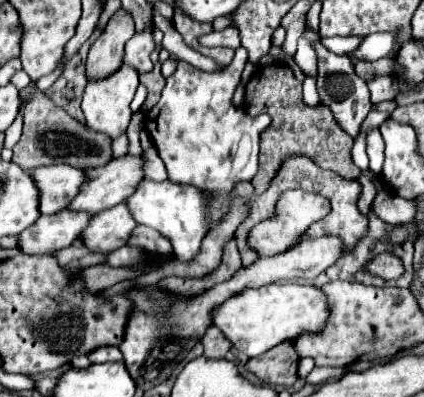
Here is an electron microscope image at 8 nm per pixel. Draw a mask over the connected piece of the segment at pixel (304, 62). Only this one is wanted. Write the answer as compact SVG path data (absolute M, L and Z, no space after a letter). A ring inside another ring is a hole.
M305 30L301 40L299 40L299 46L297 46L297 52L293 56L295 64L301 68L301 72L305 76L311 76L315 78L317 74L317 64L315 64L315 52L311 48L311 42L317 42L319 40L319 34L317 32L311 32L311 30Z

